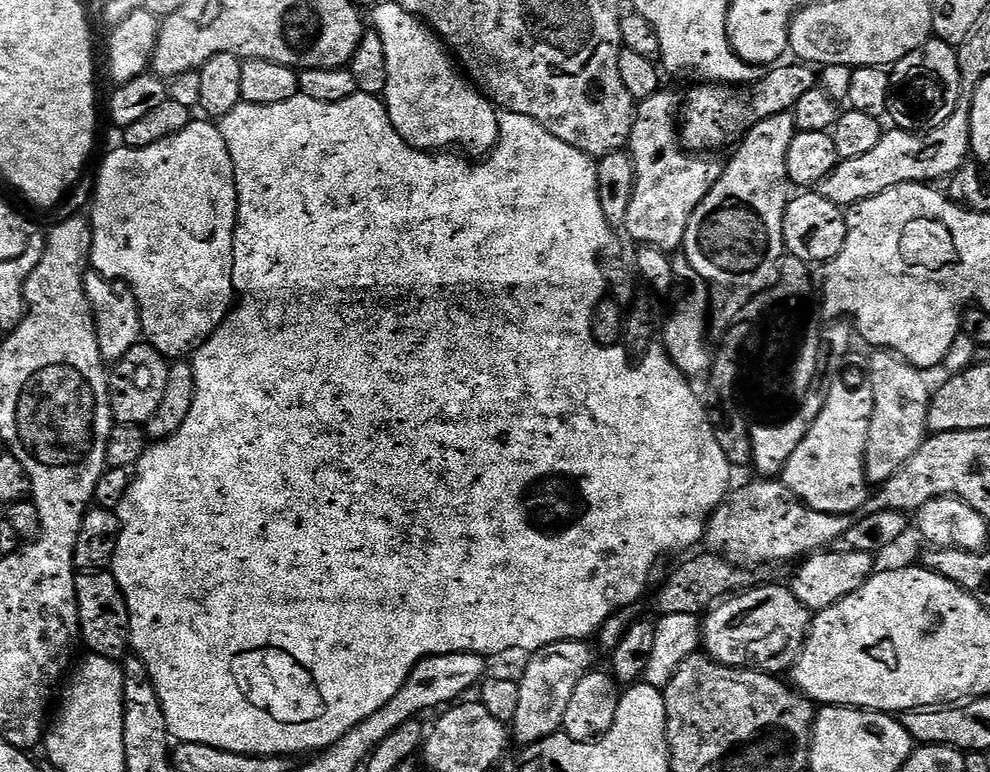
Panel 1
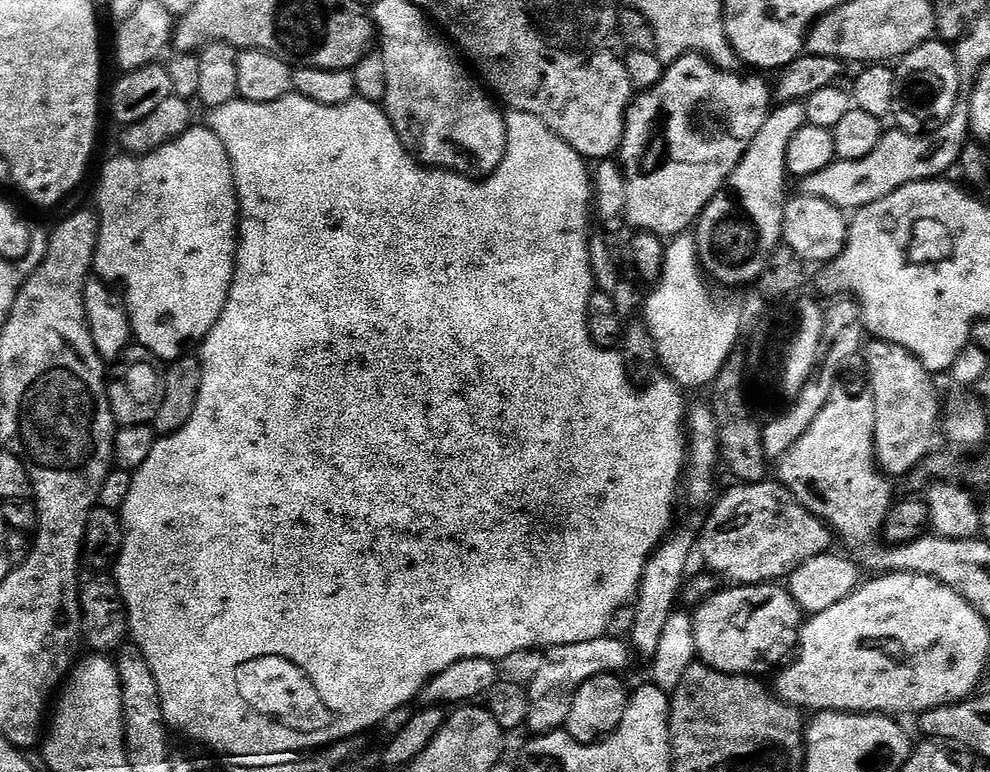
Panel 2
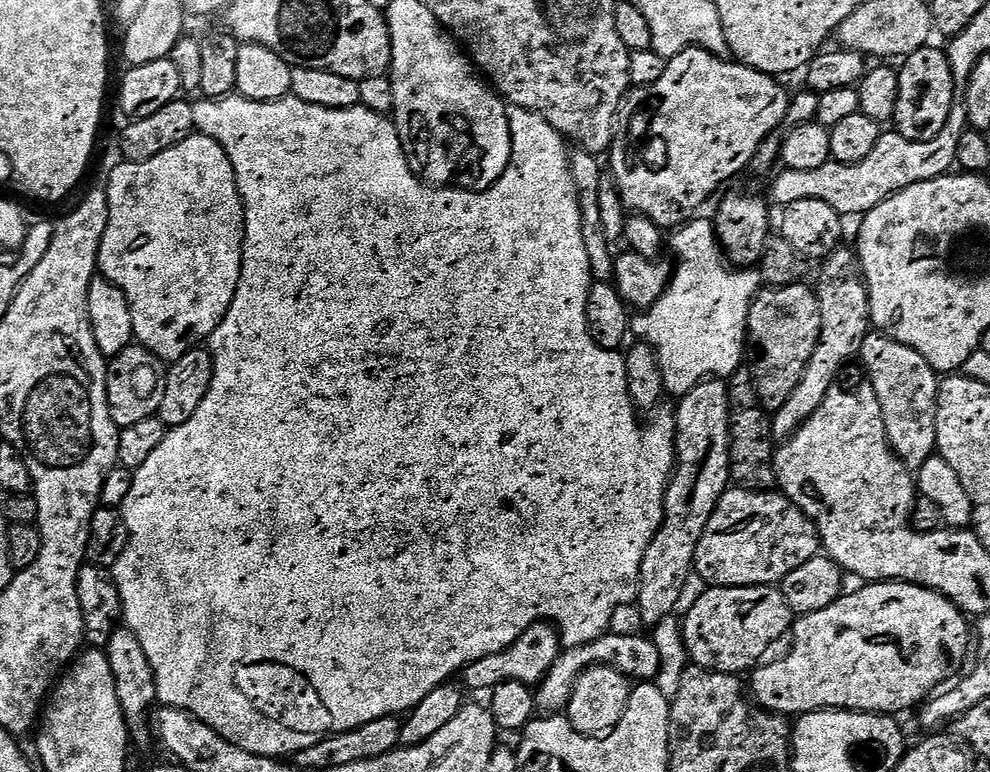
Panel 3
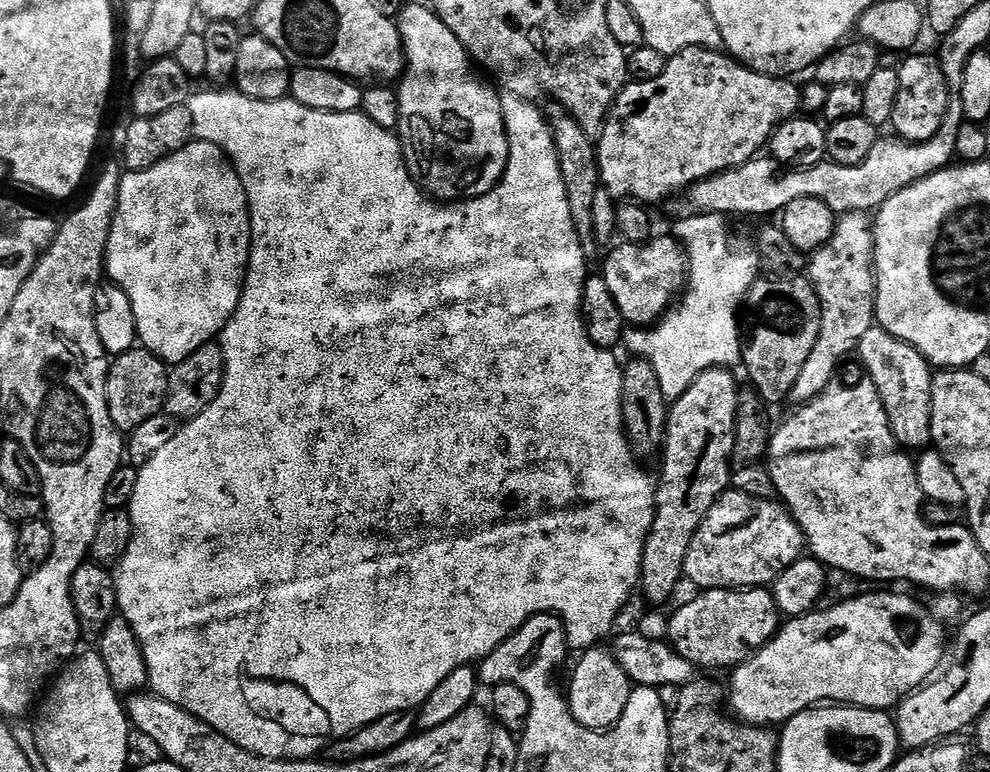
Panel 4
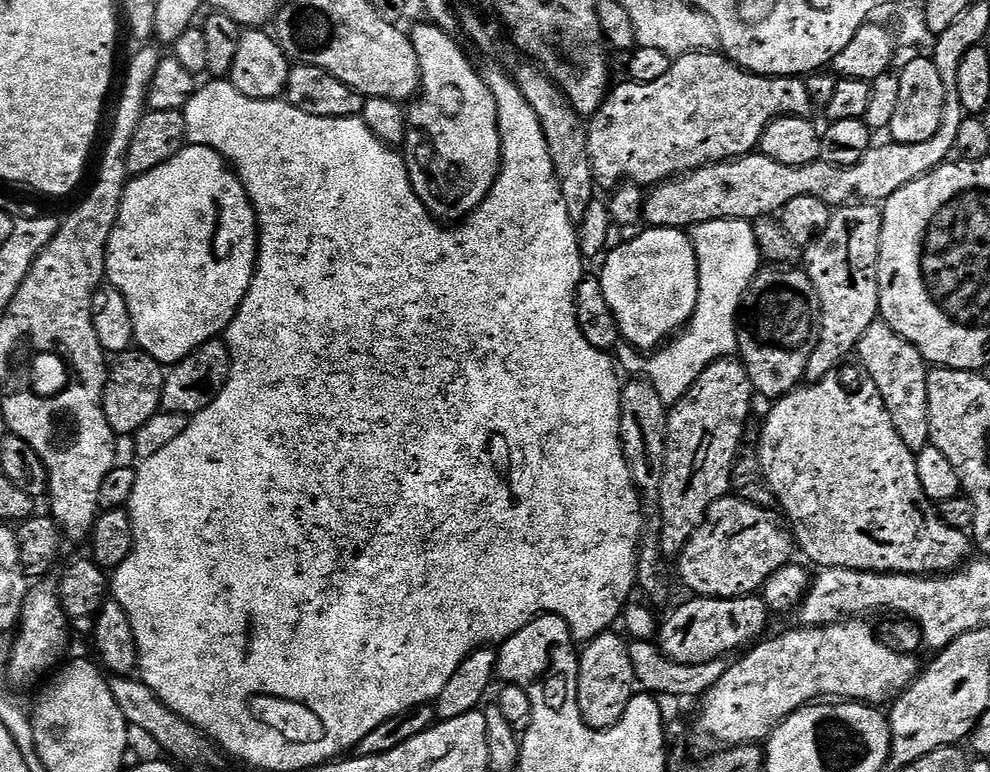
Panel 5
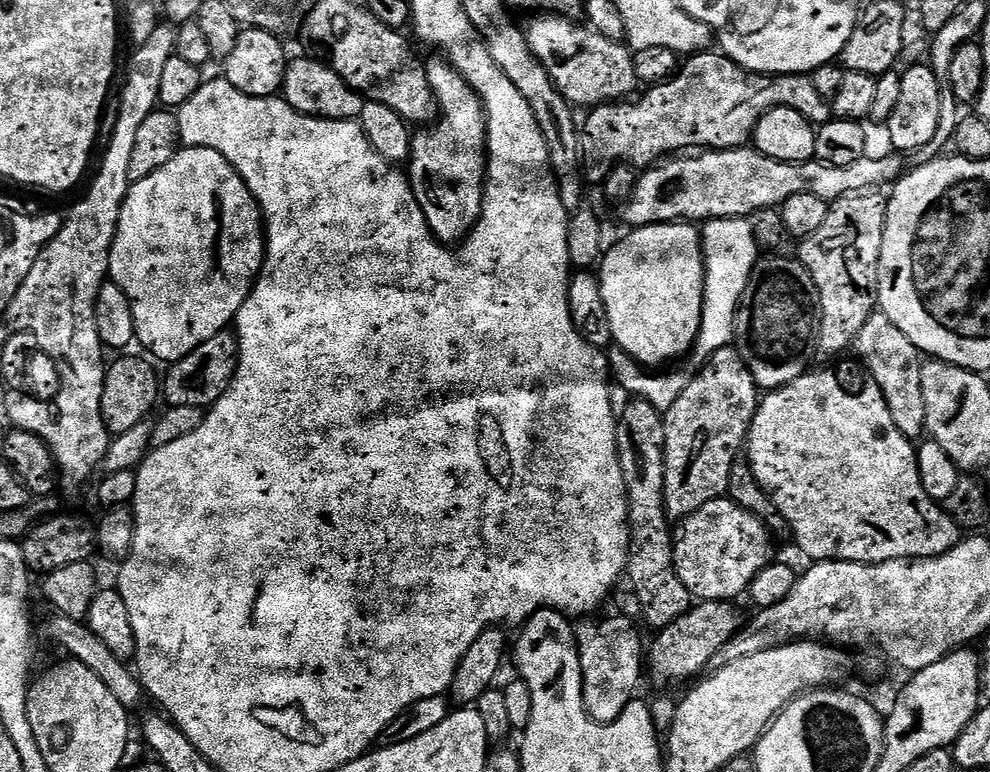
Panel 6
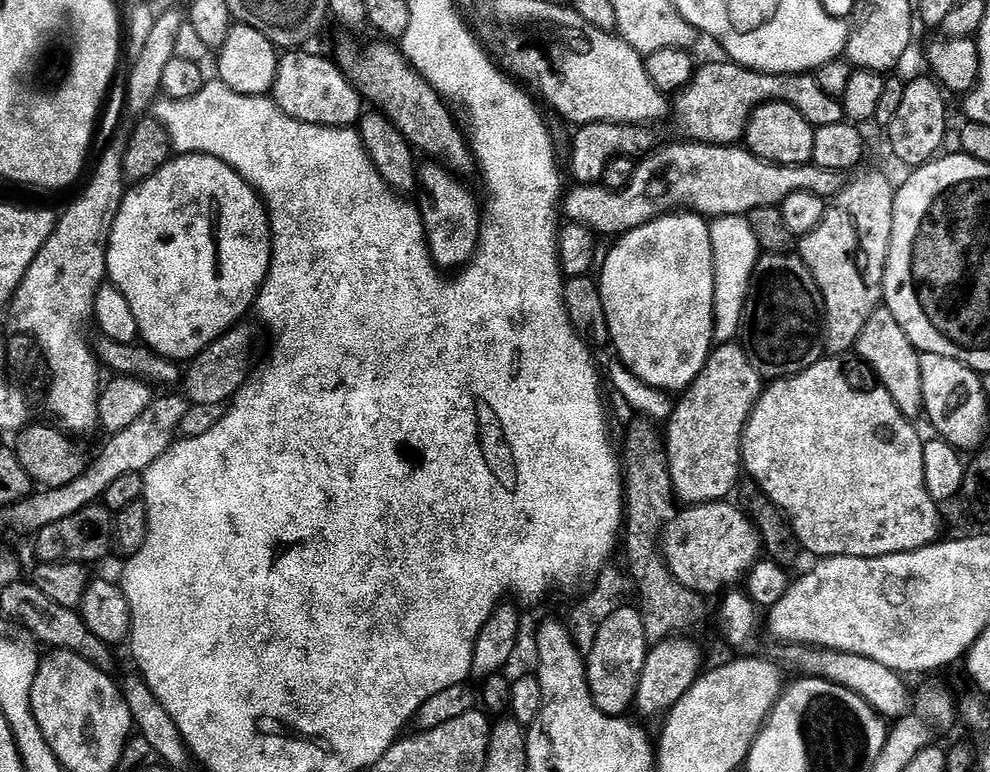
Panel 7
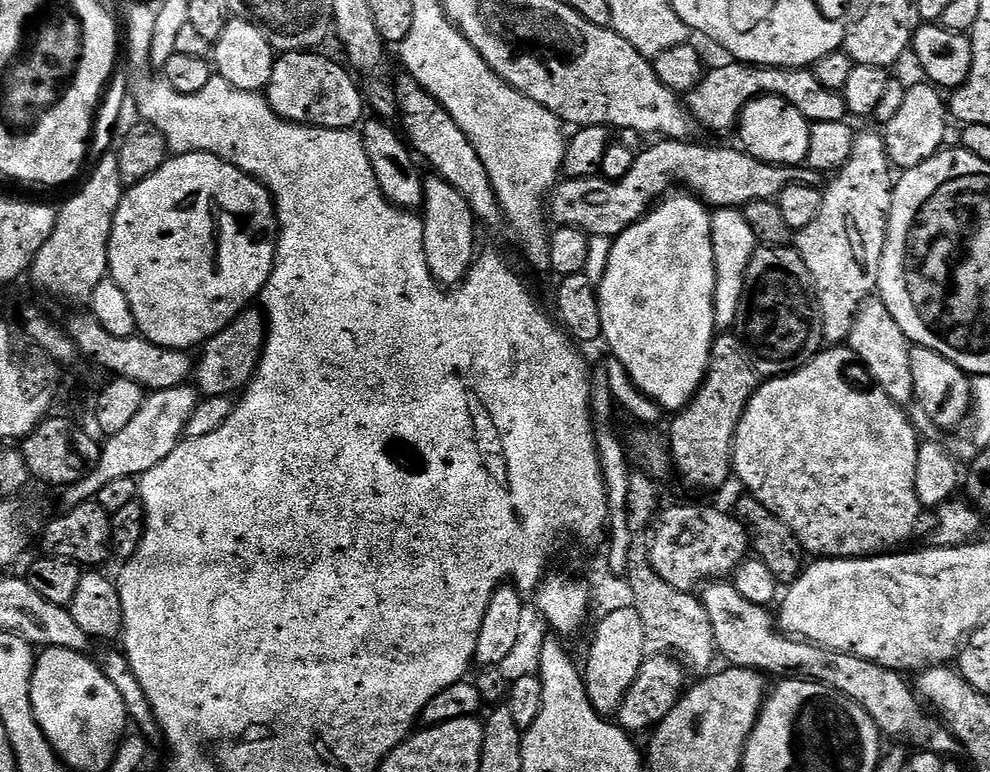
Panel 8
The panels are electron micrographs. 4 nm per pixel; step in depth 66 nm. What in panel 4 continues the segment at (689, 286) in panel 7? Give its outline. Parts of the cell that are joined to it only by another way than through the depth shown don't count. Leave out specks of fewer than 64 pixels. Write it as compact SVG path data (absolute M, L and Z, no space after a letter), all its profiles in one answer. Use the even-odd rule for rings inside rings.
M657 235L646 244L621 243L621 248L613 247L602 268L606 286L618 302L625 321L632 326L651 326L677 303L688 283L688 256L680 241L671 235Z

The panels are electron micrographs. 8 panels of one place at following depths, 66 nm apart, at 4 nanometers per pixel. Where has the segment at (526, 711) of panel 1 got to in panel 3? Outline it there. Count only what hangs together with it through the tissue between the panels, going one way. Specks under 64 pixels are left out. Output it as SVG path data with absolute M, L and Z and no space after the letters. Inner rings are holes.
M612 630L599 636L594 642L586 642L582 646L574 646L573 648L565 647L561 651L560 656L550 666L548 673L534 688L536 706L541 713L563 713L567 709L578 678L586 669L593 668L595 664L610 666L636 682L652 682L659 677L662 667L659 646L644 636L627 636L624 632L616 631Z

